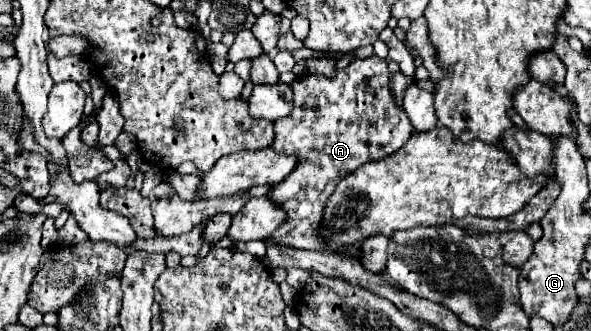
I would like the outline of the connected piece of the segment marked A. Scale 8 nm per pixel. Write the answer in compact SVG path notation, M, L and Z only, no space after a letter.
M377 56L353 60L333 76L301 76L291 84L291 90L295 94L293 110L289 116L275 120L275 140L271 146L277 152L293 152L297 168L281 184L269 188L267 198L285 212L285 220L263 242L321 252L323 244L317 226L325 200L337 182L361 164L397 152L413 134L413 124L409 124L409 116L405 116L405 110L389 90L387 62Z

